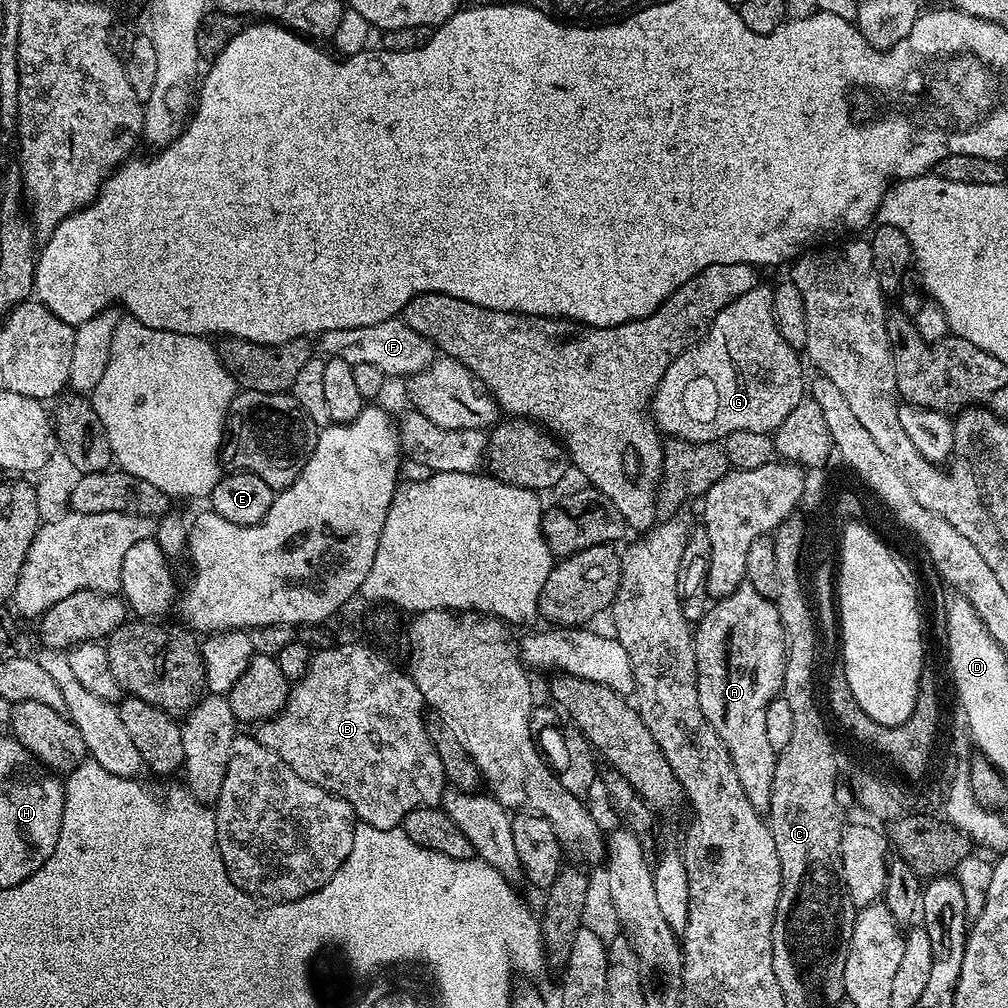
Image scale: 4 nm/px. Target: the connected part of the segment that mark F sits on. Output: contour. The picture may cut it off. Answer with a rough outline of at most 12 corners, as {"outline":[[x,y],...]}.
{"outline":[[402,318],[319,333],[328,358],[411,378],[438,356]]}

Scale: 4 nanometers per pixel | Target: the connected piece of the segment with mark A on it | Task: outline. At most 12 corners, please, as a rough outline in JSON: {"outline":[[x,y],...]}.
{"outline":[[745,582],[695,625],[698,706],[750,806],[778,753],[788,638]]}

